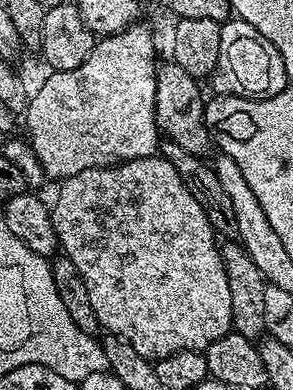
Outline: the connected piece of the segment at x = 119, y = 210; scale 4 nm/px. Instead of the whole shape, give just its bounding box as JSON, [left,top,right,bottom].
[50,156,232,360]

